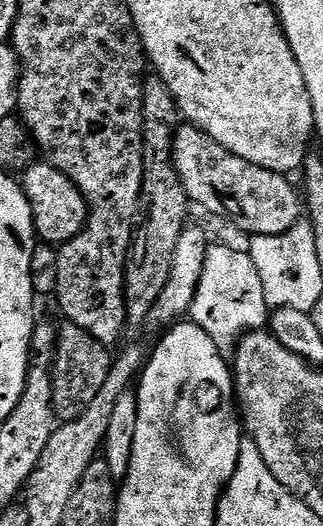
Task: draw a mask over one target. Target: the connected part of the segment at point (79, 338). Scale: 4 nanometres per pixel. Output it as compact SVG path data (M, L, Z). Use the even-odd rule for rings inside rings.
M63 321L58 324L59 336L55 342L55 364L51 370L53 377L53 405L55 406L55 418L59 421L76 419L89 409L93 397L105 385L105 377L109 377L111 360L113 358L108 344L97 341L85 333L77 325Z

